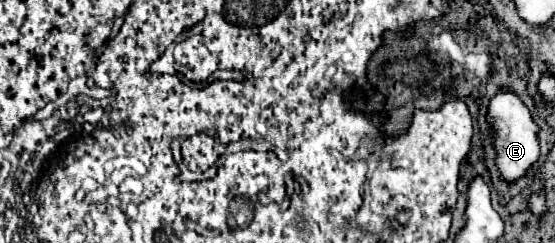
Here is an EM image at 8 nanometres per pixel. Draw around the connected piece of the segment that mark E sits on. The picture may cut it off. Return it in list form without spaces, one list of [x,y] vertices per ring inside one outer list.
[[[499,88],[497,94],[489,100],[487,106],[487,122],[493,126],[493,148],[495,148],[495,166],[503,182],[513,184],[527,176],[527,170],[539,160],[539,126],[531,116],[531,110],[521,102],[521,98],[507,90]]]

